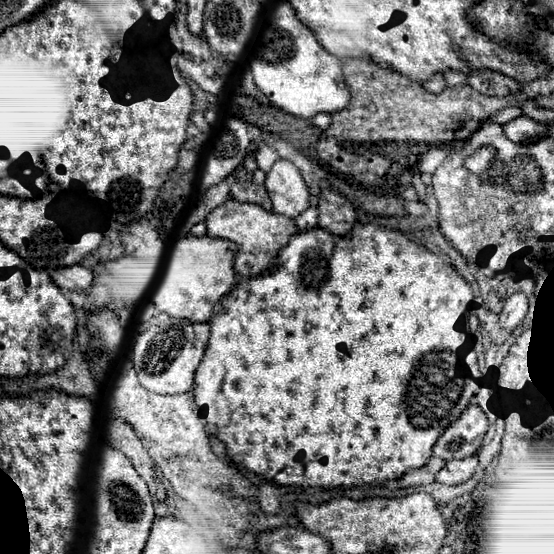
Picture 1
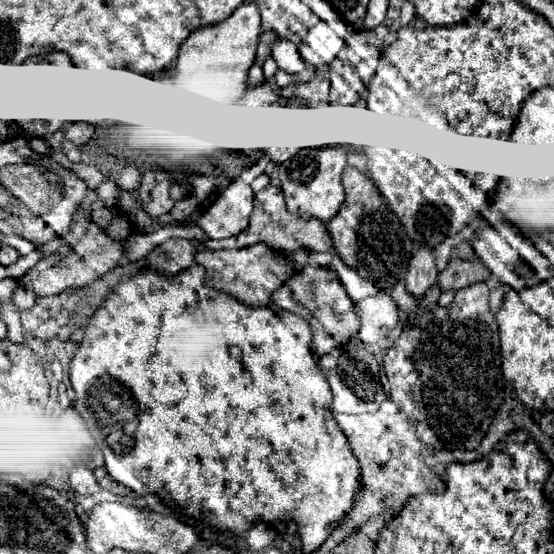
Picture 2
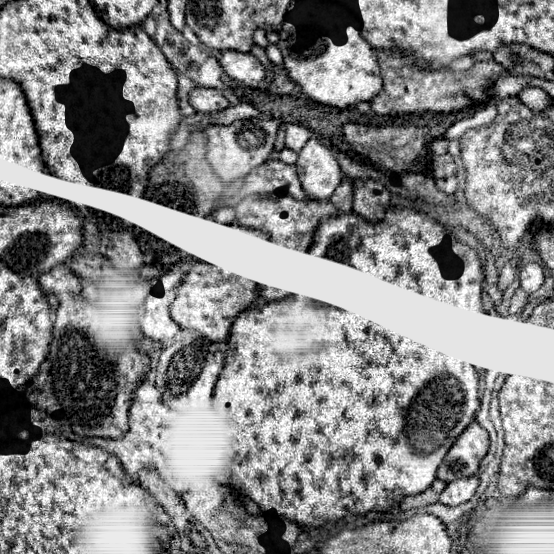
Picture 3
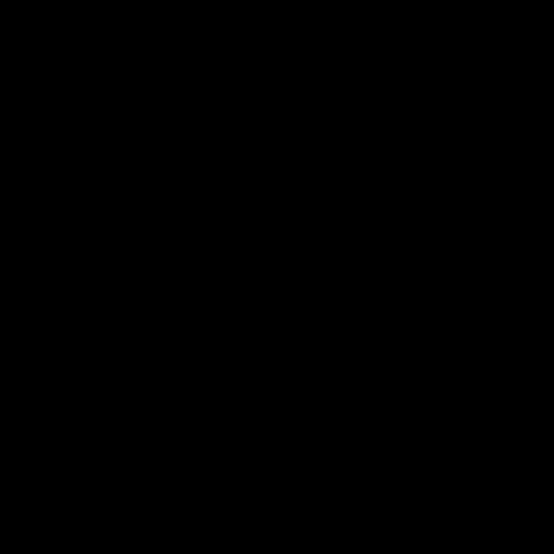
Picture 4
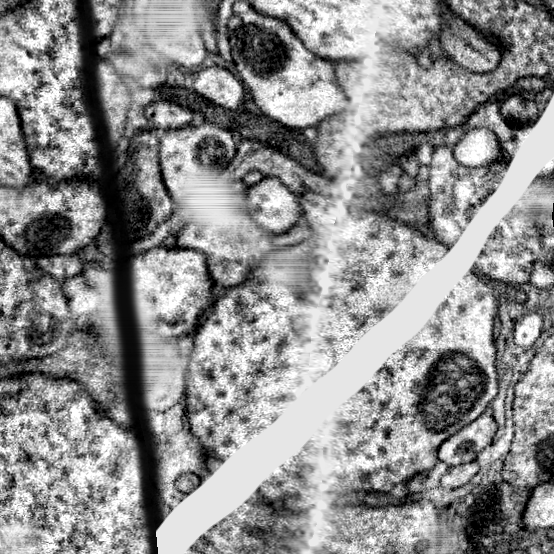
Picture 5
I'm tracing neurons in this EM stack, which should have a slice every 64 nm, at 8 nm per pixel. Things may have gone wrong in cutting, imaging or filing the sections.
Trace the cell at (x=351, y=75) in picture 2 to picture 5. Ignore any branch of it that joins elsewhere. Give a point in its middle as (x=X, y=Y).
(x=164, y=116)

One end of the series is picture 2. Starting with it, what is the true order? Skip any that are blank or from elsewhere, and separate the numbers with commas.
2, 3, 1, 5

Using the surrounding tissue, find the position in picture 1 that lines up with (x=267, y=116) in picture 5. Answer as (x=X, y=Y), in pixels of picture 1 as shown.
(x=273, y=104)

